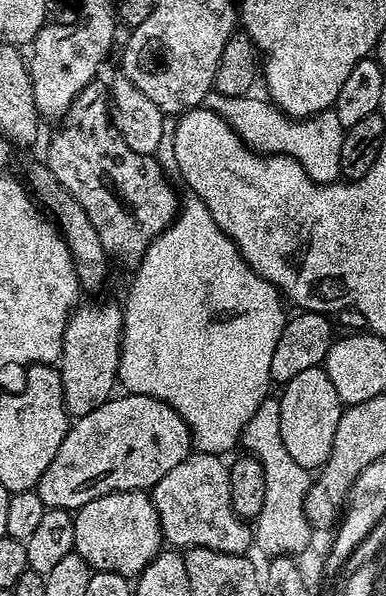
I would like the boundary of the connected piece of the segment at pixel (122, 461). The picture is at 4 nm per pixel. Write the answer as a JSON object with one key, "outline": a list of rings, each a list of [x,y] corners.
{"outline":[[[113,395],[102,406],[69,423],[66,438],[62,438],[62,446],[58,446],[58,454],[54,454],[54,462],[46,466],[46,474],[38,478],[34,489],[38,498],[42,498],[45,509],[75,510],[106,494],[150,490],[193,451],[191,428],[166,402],[149,396],[123,395]]]}

